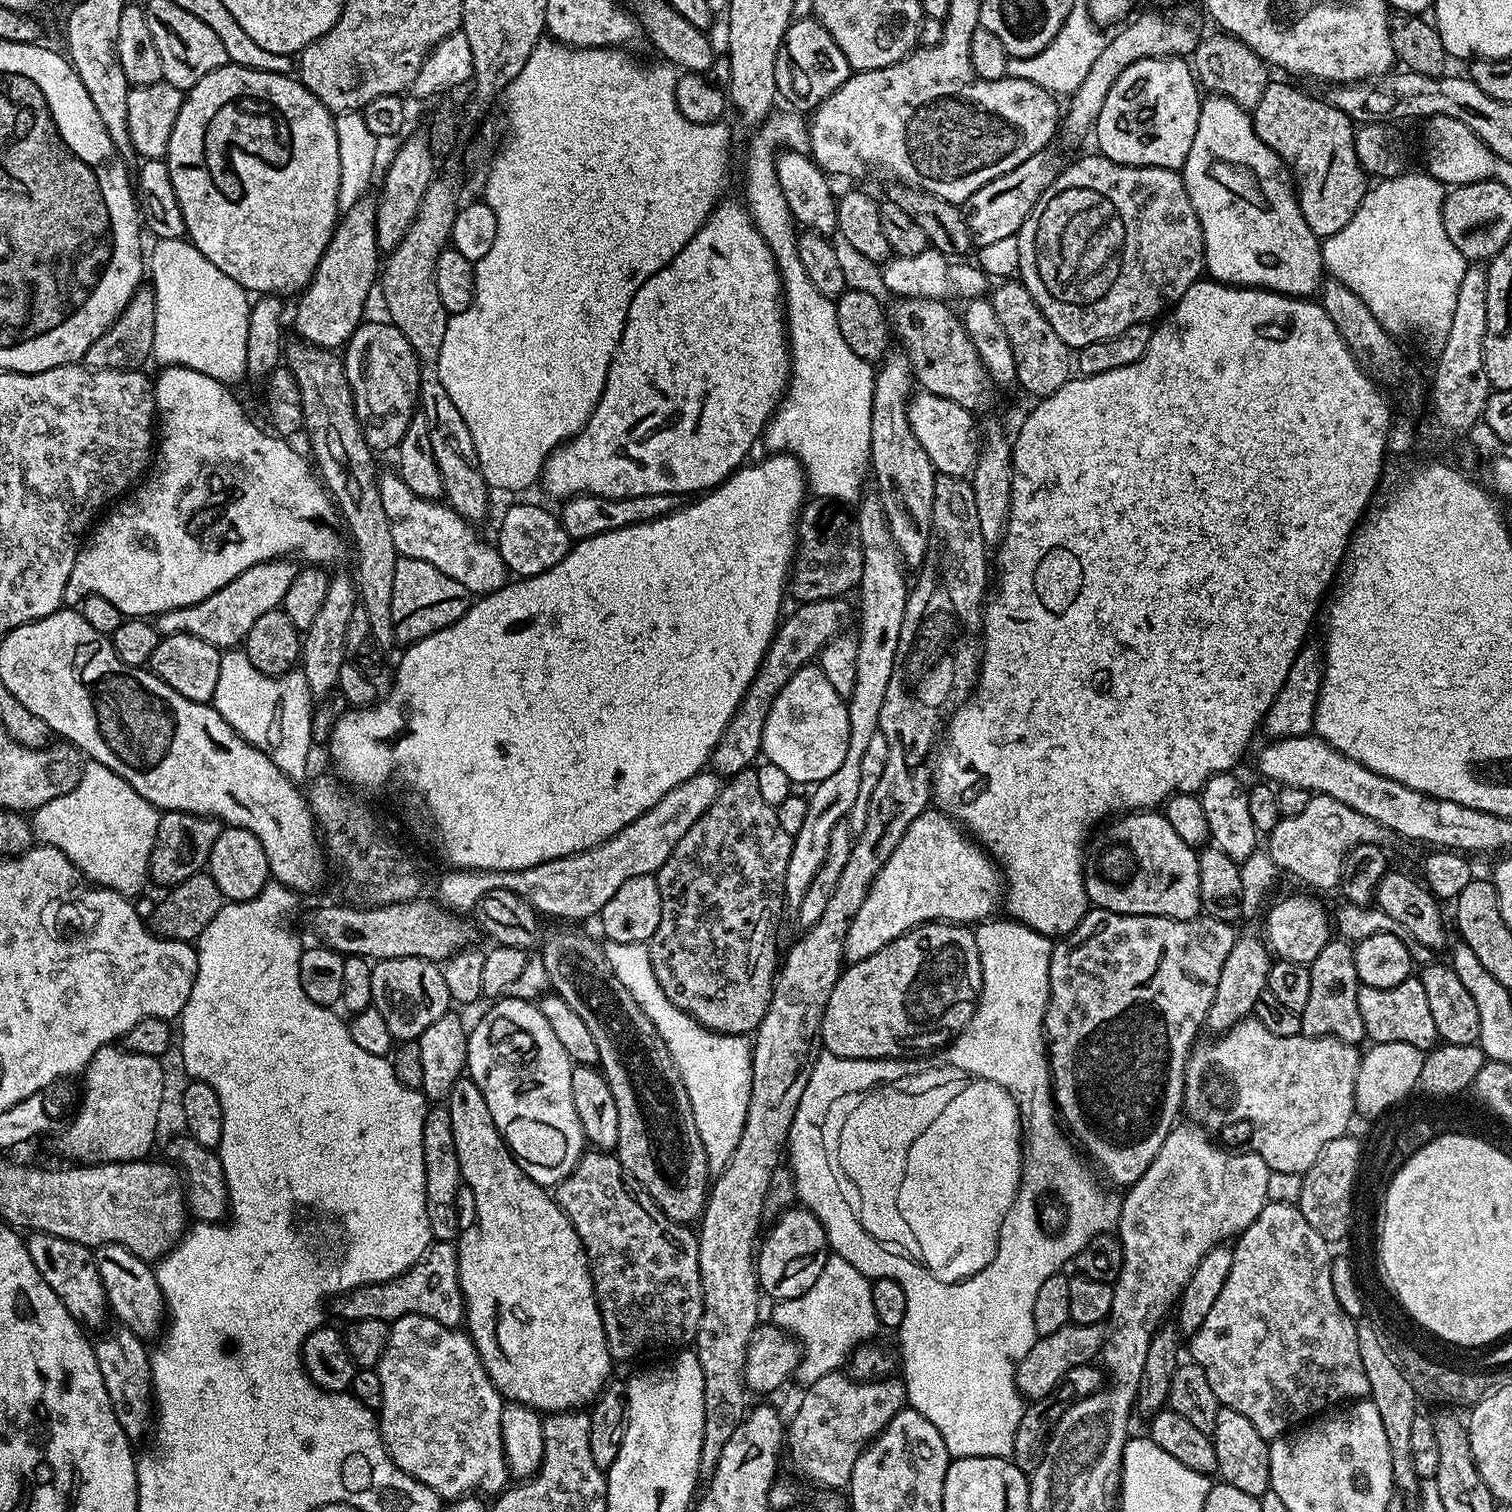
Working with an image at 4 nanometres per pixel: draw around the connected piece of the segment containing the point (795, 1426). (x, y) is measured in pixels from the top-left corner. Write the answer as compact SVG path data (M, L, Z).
M837 1370L819 1378L813 1385L803 1389L804 1397L792 1416L792 1424L786 1428L786 1452L792 1455L796 1468L812 1484L817 1484L820 1490L847 1489L848 1479L854 1470L854 1462L862 1454L867 1444L876 1439L879 1432L887 1426L890 1418L900 1413L905 1407L906 1393L903 1379L896 1378L853 1378Z

